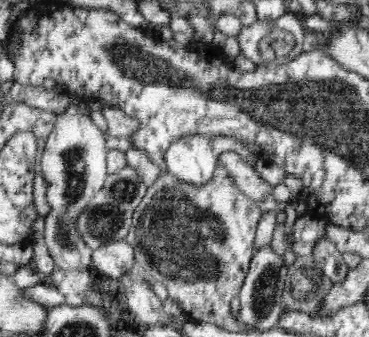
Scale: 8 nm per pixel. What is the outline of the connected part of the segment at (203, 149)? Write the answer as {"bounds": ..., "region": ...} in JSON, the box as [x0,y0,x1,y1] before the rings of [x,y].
{"bounds":[165,136,218,187],"region":[[[181,136],[167,148],[165,163],[168,172],[179,181],[201,187],[214,178],[218,156],[206,136]]]}

